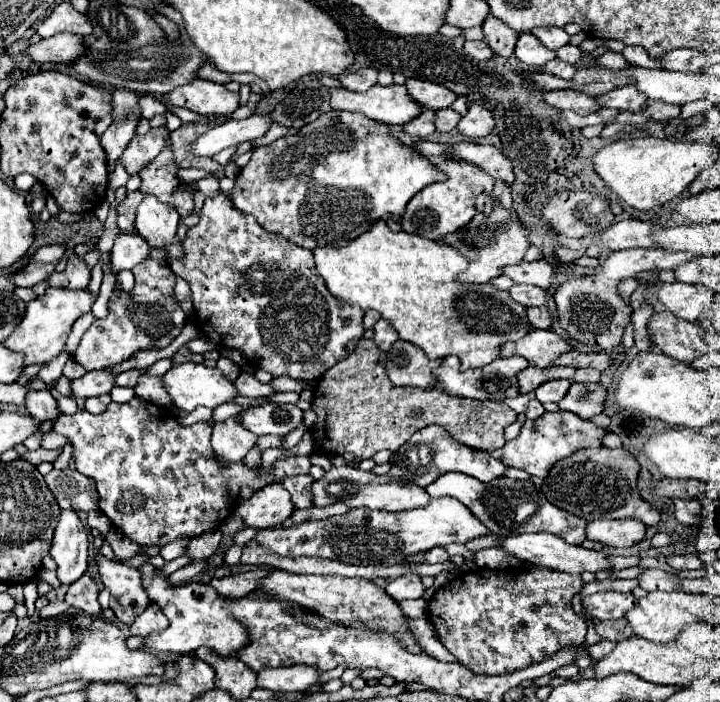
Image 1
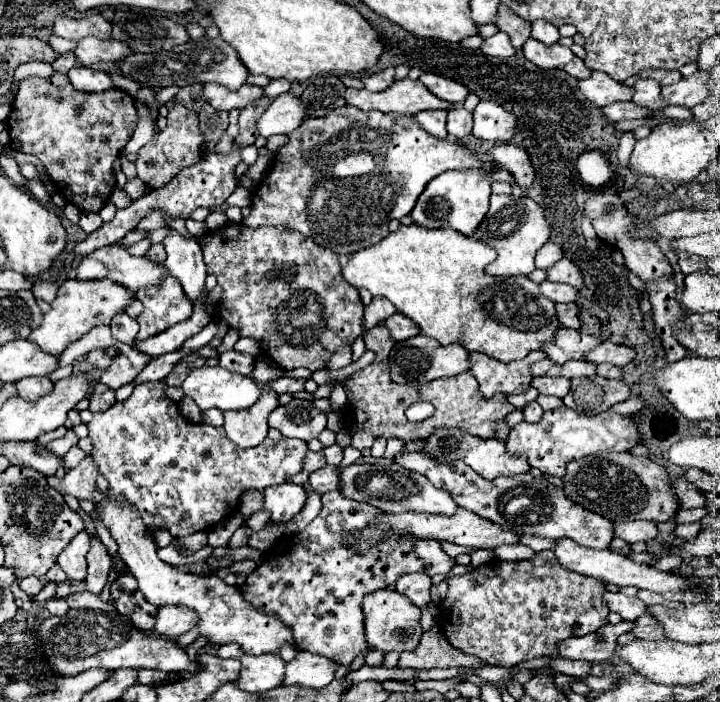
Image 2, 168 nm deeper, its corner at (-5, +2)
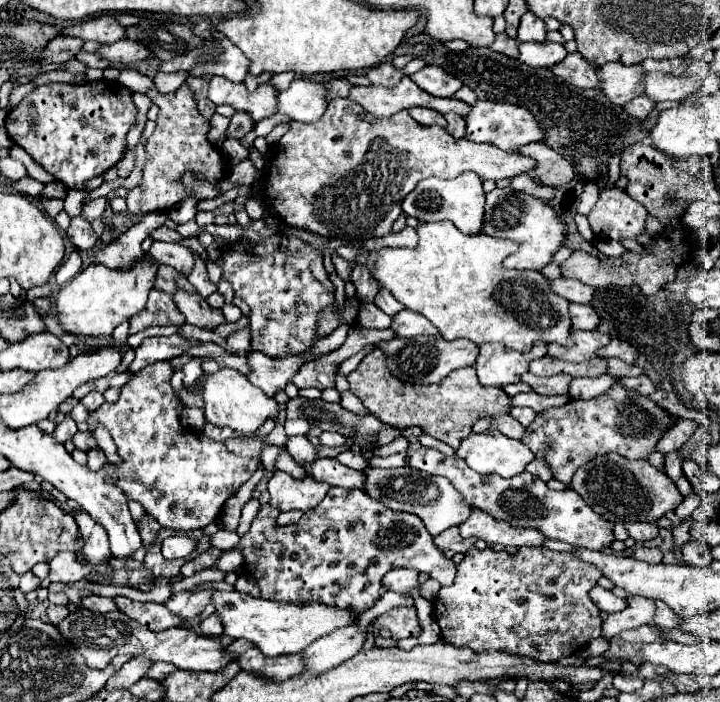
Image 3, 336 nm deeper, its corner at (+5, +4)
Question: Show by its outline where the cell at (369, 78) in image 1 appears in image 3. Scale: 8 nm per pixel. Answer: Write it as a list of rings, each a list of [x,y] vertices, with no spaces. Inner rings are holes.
[[[390,61],[372,67],[366,75],[372,81],[372,85],[382,85],[382,87],[394,87],[402,81],[402,77],[406,77],[406,73],[402,69],[396,69]]]

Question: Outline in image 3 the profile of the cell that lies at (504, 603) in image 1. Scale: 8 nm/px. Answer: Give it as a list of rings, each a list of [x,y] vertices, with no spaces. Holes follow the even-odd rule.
[[[470,547],[456,567],[454,585],[440,589],[438,603],[444,605],[444,609],[434,609],[434,619],[442,629],[442,639],[454,647],[470,647],[476,653],[506,651],[544,663],[556,663],[602,635],[600,609],[588,597],[588,591],[600,577],[602,571],[598,567],[574,557],[572,553],[550,551],[546,547],[520,547],[518,553],[510,555],[488,547],[482,551]]]

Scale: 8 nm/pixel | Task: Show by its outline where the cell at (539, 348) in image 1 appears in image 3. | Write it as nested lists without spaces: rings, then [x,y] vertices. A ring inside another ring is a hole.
[[[572,331],[572,335],[576,339],[574,347],[564,347],[564,345],[552,343],[552,345],[548,345],[548,355],[564,359],[564,361],[580,363],[580,361],[594,357],[600,347],[610,343],[610,335],[600,333],[600,331]]]

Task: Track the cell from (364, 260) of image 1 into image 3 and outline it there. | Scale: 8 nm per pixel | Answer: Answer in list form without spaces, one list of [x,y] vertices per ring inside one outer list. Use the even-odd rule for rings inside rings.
[[[450,221],[438,223],[420,223],[418,225],[418,245],[414,249],[396,247],[396,249],[380,249],[368,255],[366,267],[370,275],[388,289],[400,303],[408,309],[422,313],[430,319],[438,329],[440,335],[448,341],[466,337],[474,343],[504,343],[508,349],[514,351],[530,351],[536,341],[546,343],[560,343],[560,345],[574,345],[572,333],[572,319],[568,299],[562,299],[550,289],[550,279],[546,279],[540,271],[518,271],[502,267],[502,261],[518,251],[518,243],[510,239],[498,239],[484,233],[478,235],[464,235],[458,231]]]

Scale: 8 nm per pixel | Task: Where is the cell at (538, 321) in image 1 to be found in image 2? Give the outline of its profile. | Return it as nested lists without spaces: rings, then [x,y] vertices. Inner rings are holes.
[[[556,303],[556,317],[562,327],[570,329],[580,329],[580,319],[578,319],[578,307],[574,303]]]

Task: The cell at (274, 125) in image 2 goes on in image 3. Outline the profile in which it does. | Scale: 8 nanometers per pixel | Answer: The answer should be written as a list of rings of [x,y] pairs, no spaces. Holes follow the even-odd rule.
[[[296,77],[286,91],[278,95],[278,113],[288,115],[294,121],[314,123],[328,107],[328,91],[322,83],[308,77]]]

